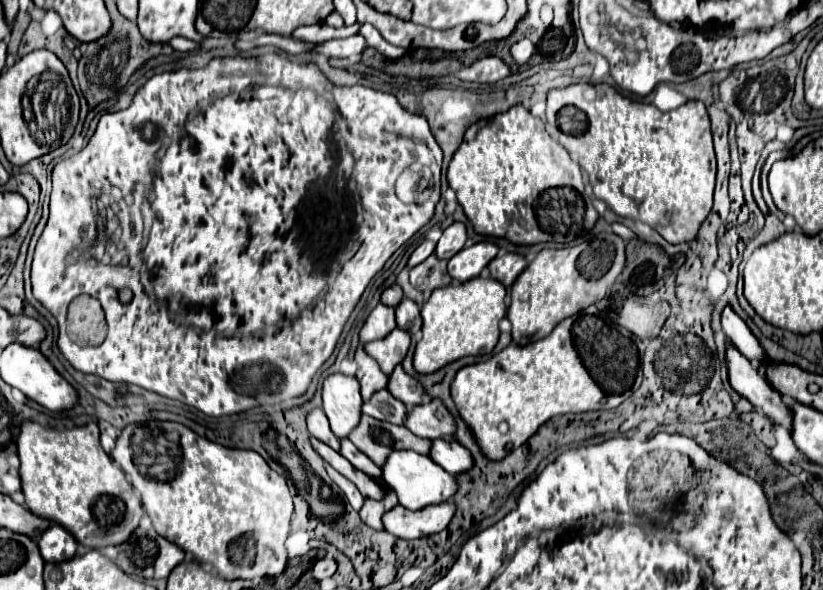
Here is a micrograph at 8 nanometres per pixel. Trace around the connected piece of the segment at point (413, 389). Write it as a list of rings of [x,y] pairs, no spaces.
[[[398,364],[396,368],[394,368],[394,372],[388,376],[388,386],[386,386],[386,390],[396,398],[396,400],[400,400],[406,408],[412,408],[412,406],[416,406],[416,404],[420,404],[422,400],[422,394],[424,394],[424,388],[420,386],[420,382],[418,380],[414,380],[412,376],[408,376],[404,370],[402,370],[402,366]]]

